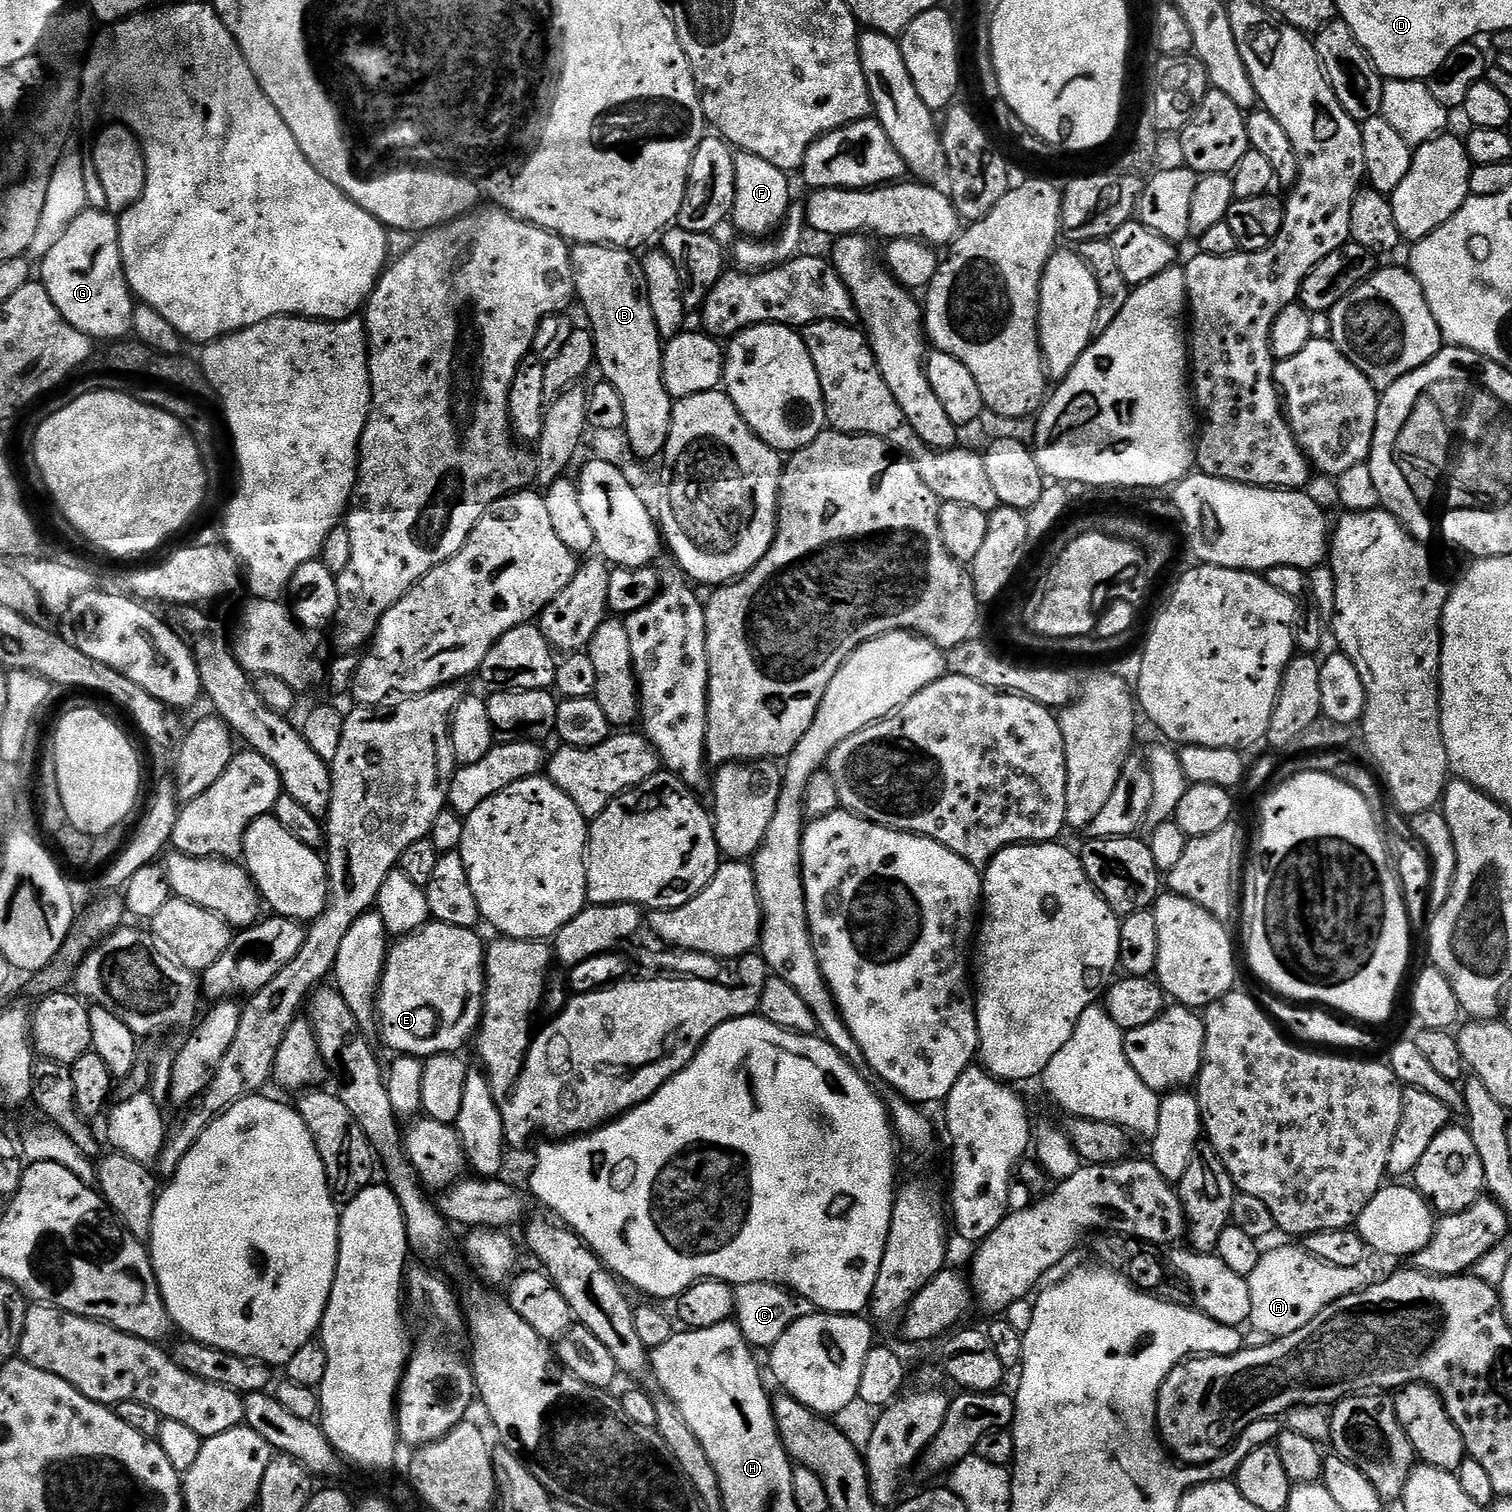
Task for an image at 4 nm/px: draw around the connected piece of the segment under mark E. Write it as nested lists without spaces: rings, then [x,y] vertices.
[[[429,922],[421,926],[418,930],[414,930],[409,936],[399,937],[399,939],[389,947],[388,957],[384,963],[384,973],[380,978],[380,993],[376,996],[376,1014],[378,1017],[380,1036],[384,1039],[385,1046],[392,1051],[392,1054],[418,1056],[421,1058],[437,1056],[443,1052],[456,1054],[461,1051],[459,1048],[462,1047],[467,1040],[469,1043],[469,1041],[473,1039],[474,1033],[480,1024],[480,1017],[484,1012],[484,953],[486,951],[486,944],[480,941],[478,933],[479,931],[471,928]]]

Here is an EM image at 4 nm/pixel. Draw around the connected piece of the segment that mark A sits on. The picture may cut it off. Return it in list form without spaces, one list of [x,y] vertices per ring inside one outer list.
[[[1280,1246],[1270,1251],[1267,1249],[1246,1278],[1250,1286],[1249,1325],[1270,1338],[1289,1336],[1306,1326],[1315,1314],[1338,1298],[1377,1285],[1390,1274],[1390,1264],[1392,1258],[1388,1254],[1374,1251],[1365,1253],[1364,1263],[1358,1267],[1340,1267],[1330,1266],[1314,1258],[1300,1246]]]

